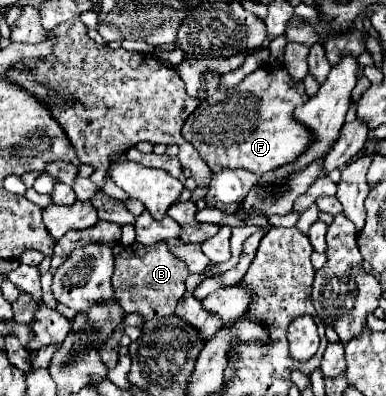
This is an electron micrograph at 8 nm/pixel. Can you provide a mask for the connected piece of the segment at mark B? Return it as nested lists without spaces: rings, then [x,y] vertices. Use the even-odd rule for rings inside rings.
[[[133,243],[123,247],[121,253],[115,257],[115,271],[111,277],[113,291],[127,313],[139,313],[145,321],[167,317],[173,313],[175,305],[185,293],[185,279],[189,271],[187,265],[177,259],[167,243],[155,243],[153,247]]]

